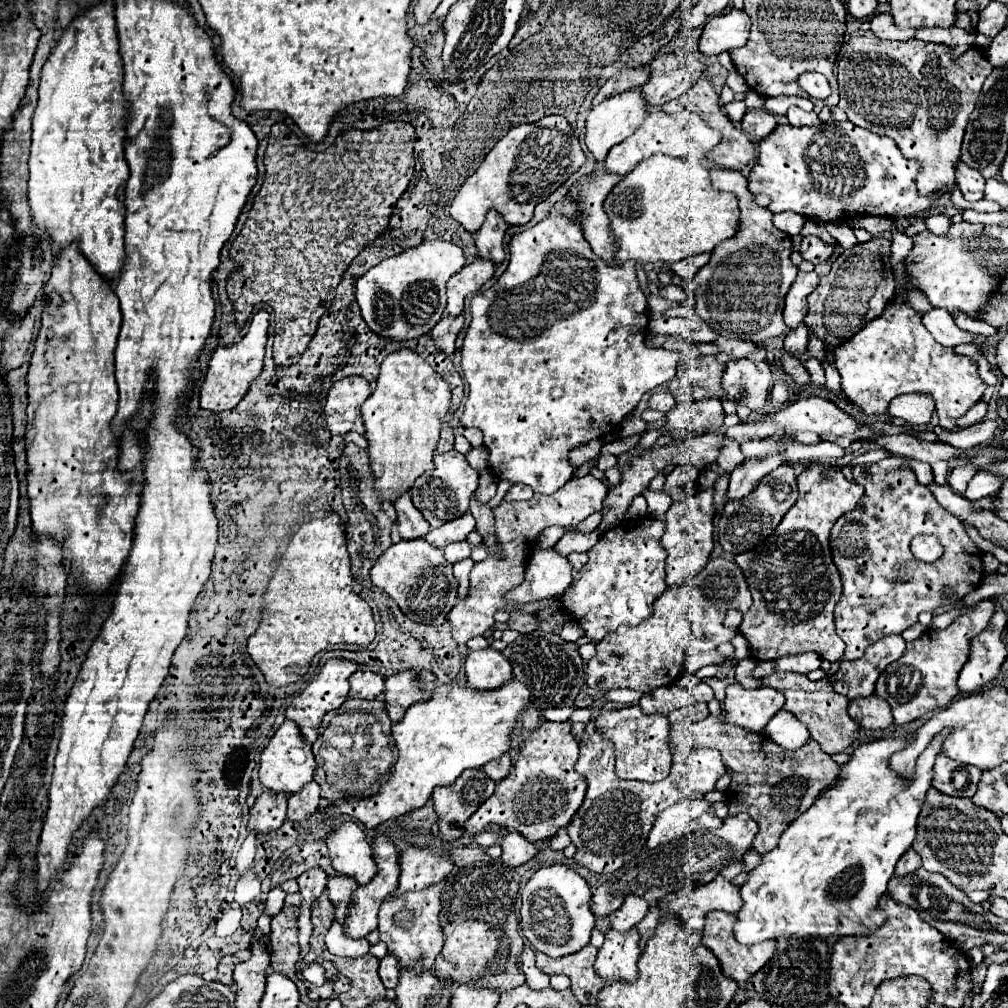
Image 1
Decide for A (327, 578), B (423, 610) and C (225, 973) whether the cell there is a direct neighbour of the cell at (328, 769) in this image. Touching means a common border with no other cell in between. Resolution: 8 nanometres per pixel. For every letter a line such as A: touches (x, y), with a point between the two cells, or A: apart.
A: apart
B: apart
C: apart

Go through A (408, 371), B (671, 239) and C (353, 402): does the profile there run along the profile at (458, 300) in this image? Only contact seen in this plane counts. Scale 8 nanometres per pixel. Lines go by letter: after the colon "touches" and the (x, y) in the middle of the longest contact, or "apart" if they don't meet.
A: apart
B: apart
C: apart

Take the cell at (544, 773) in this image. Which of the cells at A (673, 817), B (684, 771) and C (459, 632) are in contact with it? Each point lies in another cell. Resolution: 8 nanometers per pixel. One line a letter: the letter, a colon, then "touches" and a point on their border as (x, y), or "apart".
A: apart
B: touches (585, 781)
C: apart

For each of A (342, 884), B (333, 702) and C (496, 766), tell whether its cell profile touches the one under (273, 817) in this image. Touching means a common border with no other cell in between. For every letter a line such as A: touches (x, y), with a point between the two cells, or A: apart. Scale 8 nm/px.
A: apart
B: apart
C: apart

